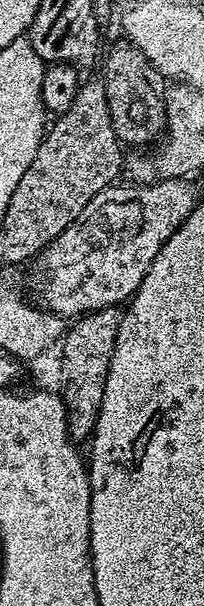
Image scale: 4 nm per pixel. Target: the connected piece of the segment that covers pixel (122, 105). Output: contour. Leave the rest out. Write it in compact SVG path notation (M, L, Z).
M120 40L108 52L104 62L102 79L105 84L111 122L115 128L115 134L123 145L146 144L149 140L157 141L163 135L166 125L166 89L165 76L155 70L134 44L127 40Z

